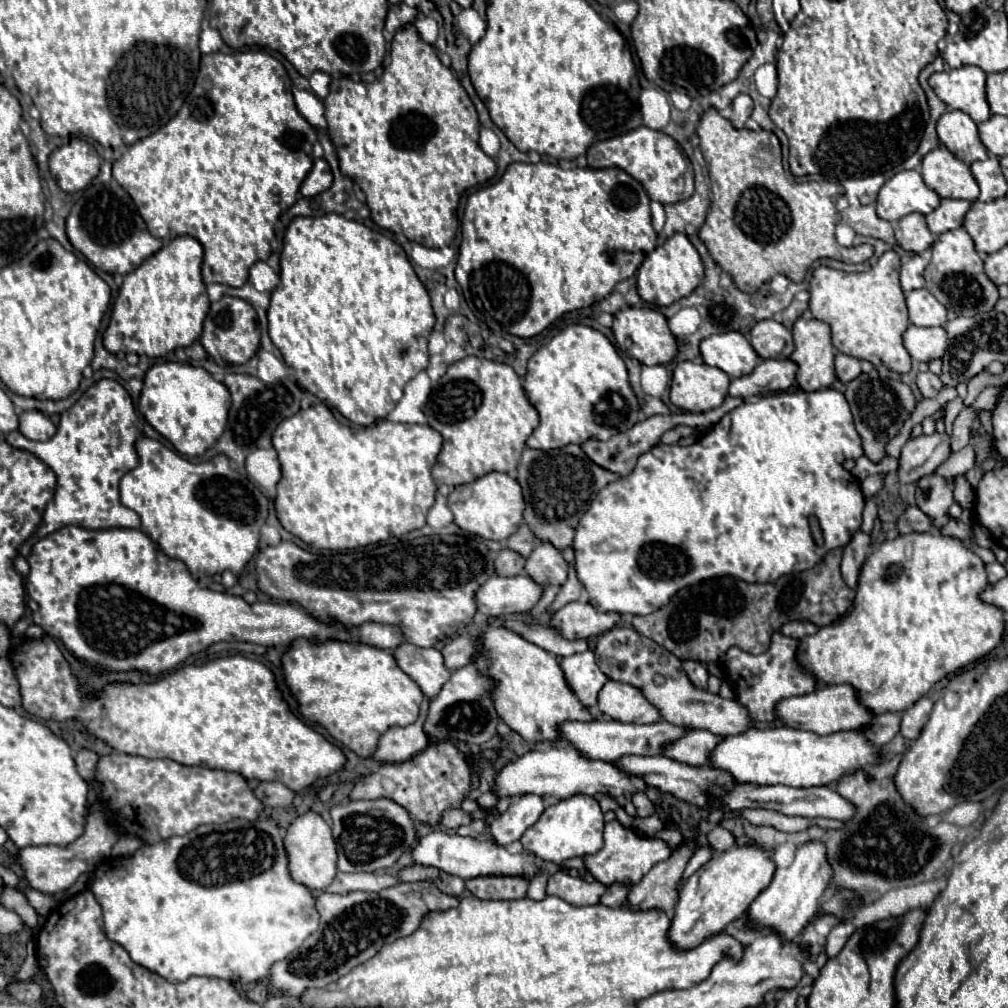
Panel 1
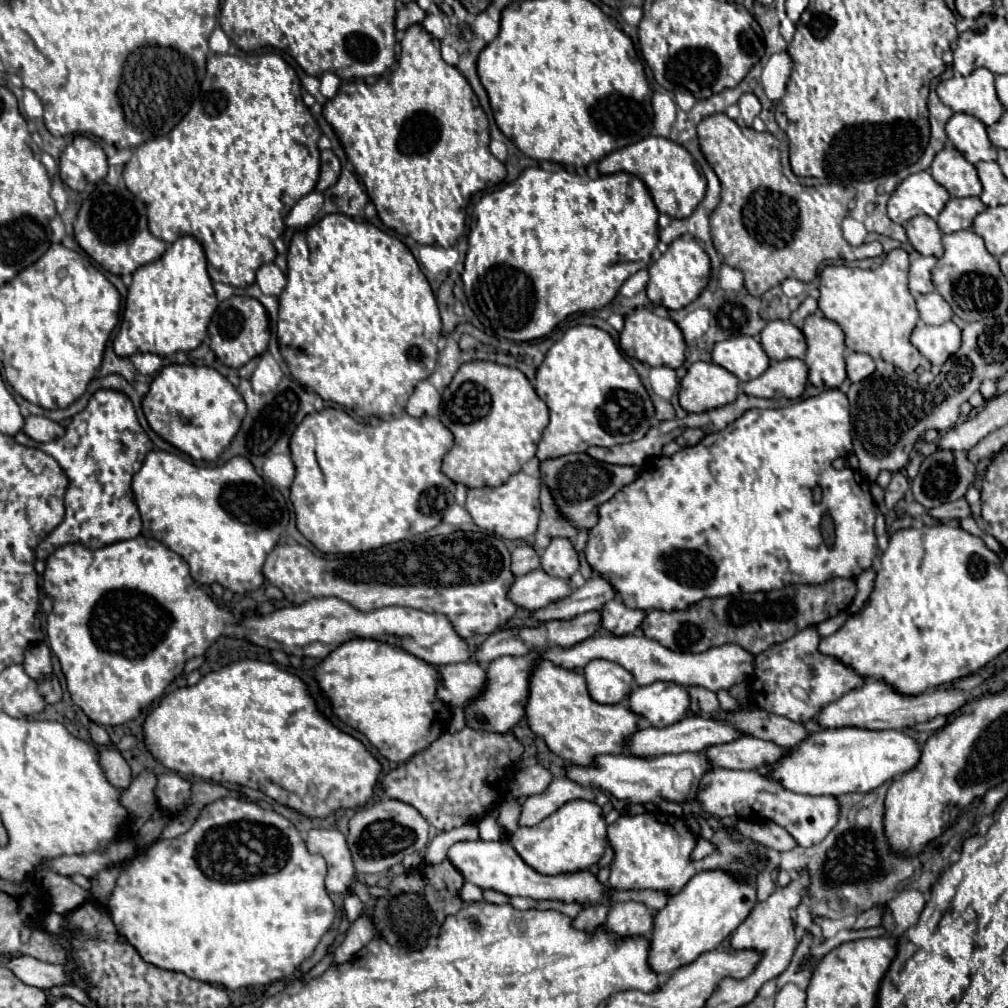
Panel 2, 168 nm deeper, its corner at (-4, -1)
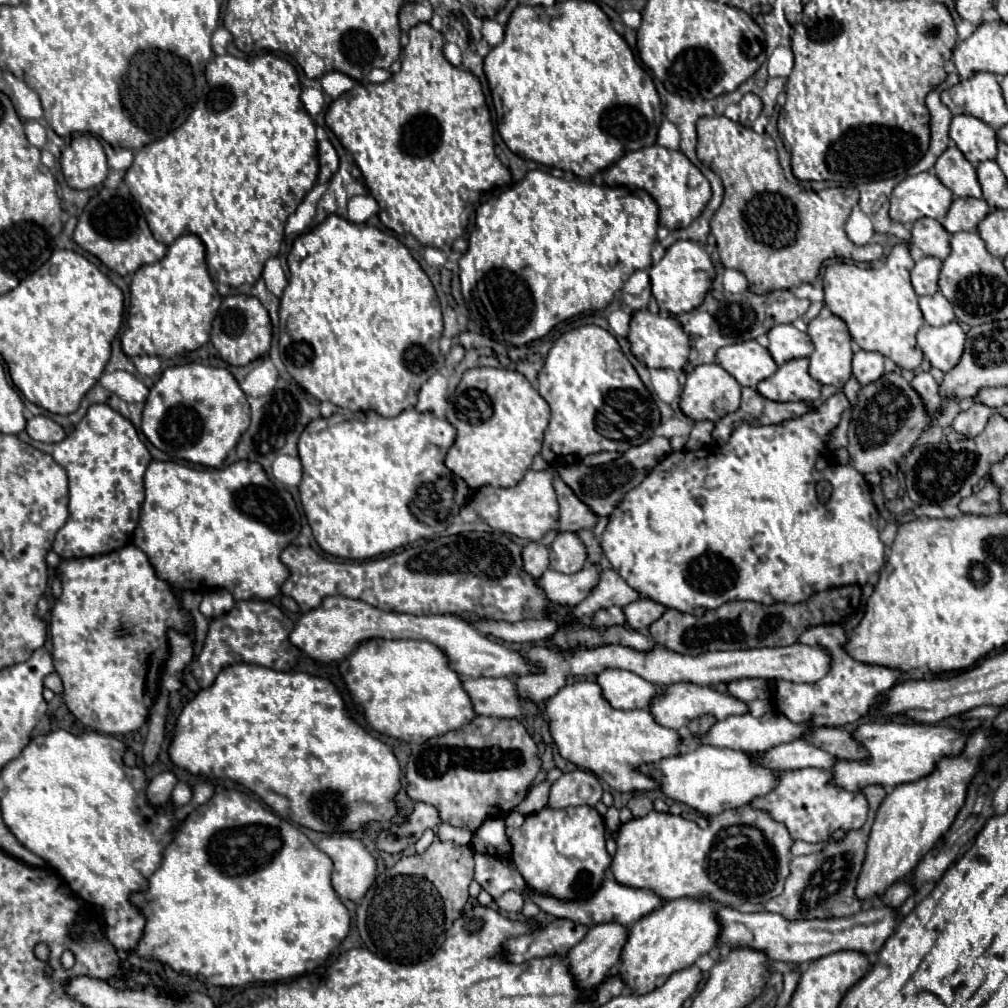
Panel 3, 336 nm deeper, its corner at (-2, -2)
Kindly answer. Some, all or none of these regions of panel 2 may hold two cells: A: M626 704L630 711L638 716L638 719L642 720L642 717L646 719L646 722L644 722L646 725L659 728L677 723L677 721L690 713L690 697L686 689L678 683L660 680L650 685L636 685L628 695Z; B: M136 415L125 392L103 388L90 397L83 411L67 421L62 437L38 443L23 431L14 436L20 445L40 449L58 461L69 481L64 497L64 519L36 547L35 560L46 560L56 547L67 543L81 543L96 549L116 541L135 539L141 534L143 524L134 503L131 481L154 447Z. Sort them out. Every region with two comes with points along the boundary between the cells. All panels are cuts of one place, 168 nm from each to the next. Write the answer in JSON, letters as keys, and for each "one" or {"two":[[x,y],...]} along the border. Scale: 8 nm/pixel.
{"A":"one","B":"one"}

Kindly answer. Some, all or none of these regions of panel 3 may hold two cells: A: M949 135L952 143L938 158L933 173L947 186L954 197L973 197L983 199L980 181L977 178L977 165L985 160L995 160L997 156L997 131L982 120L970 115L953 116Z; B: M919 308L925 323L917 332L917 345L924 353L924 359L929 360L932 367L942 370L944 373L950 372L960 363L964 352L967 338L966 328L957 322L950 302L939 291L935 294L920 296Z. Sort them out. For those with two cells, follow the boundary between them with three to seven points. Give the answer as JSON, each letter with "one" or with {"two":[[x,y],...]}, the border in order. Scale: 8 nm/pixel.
{"A":{"two":[[952,141],[961,153],[976,167]]},"B":{"two":[[955,320],[936,326],[925,323]]}}

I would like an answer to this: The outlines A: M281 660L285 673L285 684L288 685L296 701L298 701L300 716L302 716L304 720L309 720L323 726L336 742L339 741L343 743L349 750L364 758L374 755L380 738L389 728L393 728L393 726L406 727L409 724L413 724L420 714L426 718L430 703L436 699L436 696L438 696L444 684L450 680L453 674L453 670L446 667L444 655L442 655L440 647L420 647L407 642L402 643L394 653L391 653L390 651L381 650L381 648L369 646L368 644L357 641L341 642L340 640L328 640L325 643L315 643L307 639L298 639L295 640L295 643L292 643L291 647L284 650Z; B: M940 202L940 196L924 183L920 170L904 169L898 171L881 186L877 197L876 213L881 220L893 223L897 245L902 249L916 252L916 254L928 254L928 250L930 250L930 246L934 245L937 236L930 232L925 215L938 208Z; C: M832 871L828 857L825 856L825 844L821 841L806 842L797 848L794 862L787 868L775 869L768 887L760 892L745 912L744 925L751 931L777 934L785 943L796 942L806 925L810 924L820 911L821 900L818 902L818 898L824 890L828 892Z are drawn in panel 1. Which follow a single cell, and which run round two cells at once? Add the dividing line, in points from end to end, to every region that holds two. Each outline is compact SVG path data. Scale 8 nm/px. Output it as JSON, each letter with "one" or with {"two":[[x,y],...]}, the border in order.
{"A":{"two":[[393,653],[392,655],[397,665],[422,692],[419,706],[420,713]]},"B":{"two":[[924,215],[918,212],[908,213],[893,223]]},"C":"one"}

